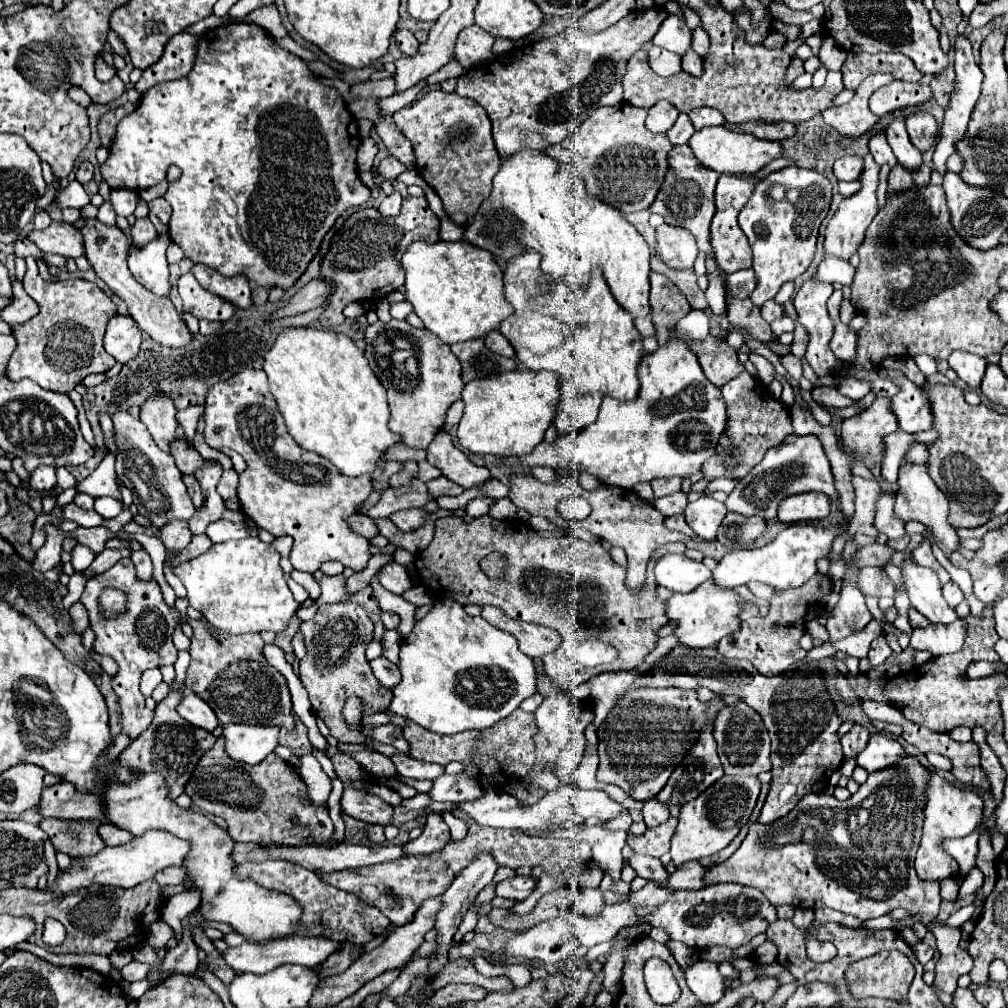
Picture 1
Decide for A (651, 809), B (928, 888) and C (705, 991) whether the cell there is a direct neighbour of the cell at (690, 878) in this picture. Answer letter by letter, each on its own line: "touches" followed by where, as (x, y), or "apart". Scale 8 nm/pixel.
A: apart
B: touches (704, 877)
C: apart

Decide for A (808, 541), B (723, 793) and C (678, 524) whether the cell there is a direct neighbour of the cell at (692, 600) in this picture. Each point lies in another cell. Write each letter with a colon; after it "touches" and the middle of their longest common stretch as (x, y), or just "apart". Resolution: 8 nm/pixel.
A: touches (720, 585)
B: apart
C: apart

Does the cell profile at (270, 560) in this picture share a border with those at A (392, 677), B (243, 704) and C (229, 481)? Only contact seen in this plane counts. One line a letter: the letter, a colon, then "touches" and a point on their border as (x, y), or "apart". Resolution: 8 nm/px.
A: apart
B: touches (236, 634)
C: apart

